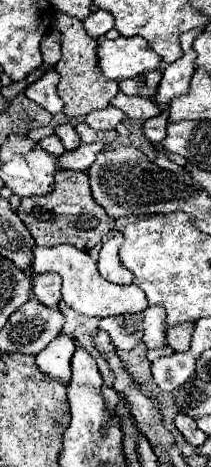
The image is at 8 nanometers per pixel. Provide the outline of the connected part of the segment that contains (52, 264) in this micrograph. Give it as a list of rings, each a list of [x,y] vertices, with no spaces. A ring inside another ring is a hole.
[[[56,245],[50,249],[44,247],[36,247],[34,249],[34,263],[32,263],[32,275],[40,275],[40,273],[60,273],[62,279],[62,298],[68,306],[79,313],[104,318],[112,315],[120,315],[120,313],[142,313],[148,307],[146,295],[142,289],[138,289],[136,285],[114,285],[108,283],[106,279],[100,277],[98,269],[96,269],[96,261],[84,253],[78,251],[72,245]]]

